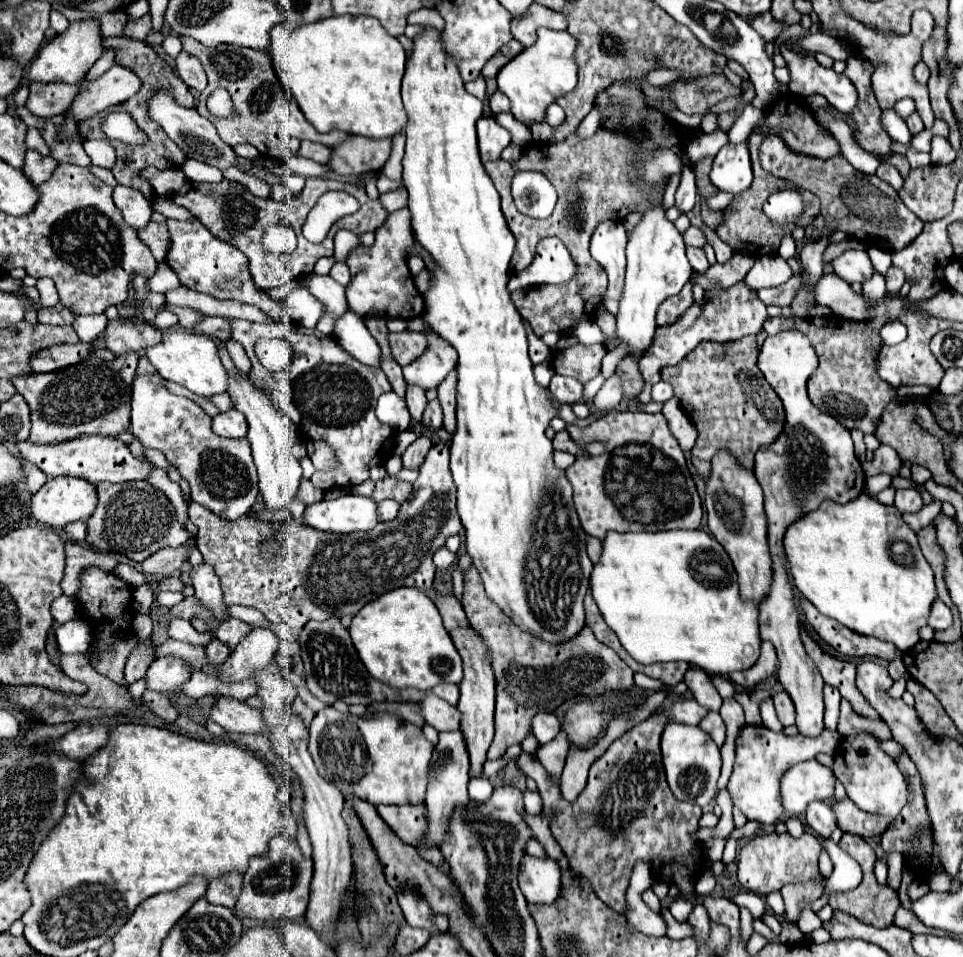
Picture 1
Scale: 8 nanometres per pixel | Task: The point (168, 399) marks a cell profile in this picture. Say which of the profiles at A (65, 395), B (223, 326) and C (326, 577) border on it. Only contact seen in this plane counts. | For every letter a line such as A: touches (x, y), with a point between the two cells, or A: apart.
A: touches (130, 403)
B: apart
C: touches (216, 514)

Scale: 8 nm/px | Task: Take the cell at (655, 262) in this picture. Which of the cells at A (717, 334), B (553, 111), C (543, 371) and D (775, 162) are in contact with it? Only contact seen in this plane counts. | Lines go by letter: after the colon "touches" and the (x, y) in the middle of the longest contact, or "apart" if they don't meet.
A: touches (651, 343)
B: apart
C: apart
D: apart

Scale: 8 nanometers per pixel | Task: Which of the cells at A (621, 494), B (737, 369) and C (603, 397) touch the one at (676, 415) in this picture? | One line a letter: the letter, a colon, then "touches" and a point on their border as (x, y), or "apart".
A: touches (672, 432)
B: touches (688, 419)
C: apart

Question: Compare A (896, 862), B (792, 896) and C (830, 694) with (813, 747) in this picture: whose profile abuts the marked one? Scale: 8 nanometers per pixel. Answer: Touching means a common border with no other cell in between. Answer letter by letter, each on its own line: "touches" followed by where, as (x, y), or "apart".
A: apart
B: apart
C: touches (830, 729)

